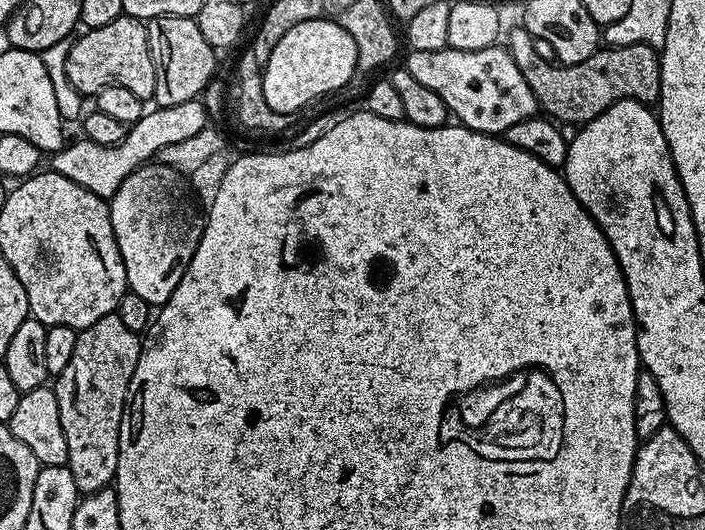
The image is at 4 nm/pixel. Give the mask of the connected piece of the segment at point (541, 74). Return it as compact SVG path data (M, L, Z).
M517 26L508 36L506 41L508 53L514 58L518 70L522 70L522 78L526 78L526 86L534 94L536 103L541 113L547 114L553 121L563 122L565 125L576 124L583 126L589 120L593 120L598 114L602 114L614 102L619 100L637 100L639 104L655 105L660 99L660 57L657 49L648 44L635 44L634 46L618 46L609 48L601 46L597 48L590 58L586 58L577 64L561 64L551 59L543 60L536 53L537 41L528 33L528 29Z

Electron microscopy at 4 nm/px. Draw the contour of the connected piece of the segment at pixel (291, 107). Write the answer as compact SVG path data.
M333 20L299 22L279 39L274 52L270 54L269 61L262 67L267 105L278 112L296 114L299 113L299 108L306 107L311 100L316 100L327 92L336 92L339 88L346 87L351 82L352 75L357 75L354 38Z

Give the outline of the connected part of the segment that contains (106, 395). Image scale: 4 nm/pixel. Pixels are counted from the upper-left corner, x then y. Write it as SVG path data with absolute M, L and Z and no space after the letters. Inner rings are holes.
M114 314L103 316L77 335L74 354L66 370L55 377L58 414L62 414L62 430L66 433L68 447L66 466L74 474L77 493L97 492L116 479L128 383L134 366L138 366L141 347L141 337L122 326L122 318Z

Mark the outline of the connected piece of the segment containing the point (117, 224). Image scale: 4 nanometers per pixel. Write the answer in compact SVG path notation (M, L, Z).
M163 162L142 164L118 186L108 206L114 238L126 270L127 291L146 298L153 306L167 304L178 282L184 280L194 250L200 248L202 220L188 205L184 180L181 173Z

